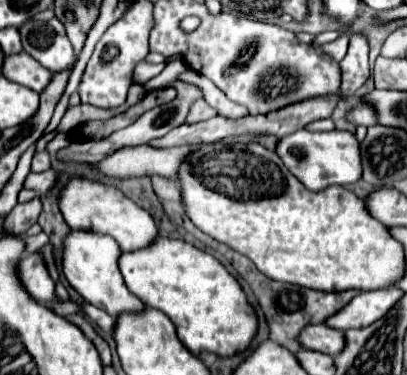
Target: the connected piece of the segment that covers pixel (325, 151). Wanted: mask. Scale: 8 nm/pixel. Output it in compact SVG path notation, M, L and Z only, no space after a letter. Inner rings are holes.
M300 129L298 133L280 137L276 145L276 153L282 159L282 163L286 165L286 169L290 169L290 173L294 173L294 177L298 177L298 181L302 181L302 185L310 191L312 189L322 191L328 185L354 183L362 177L360 143L348 131L336 129L328 133L312 133L308 129Z

